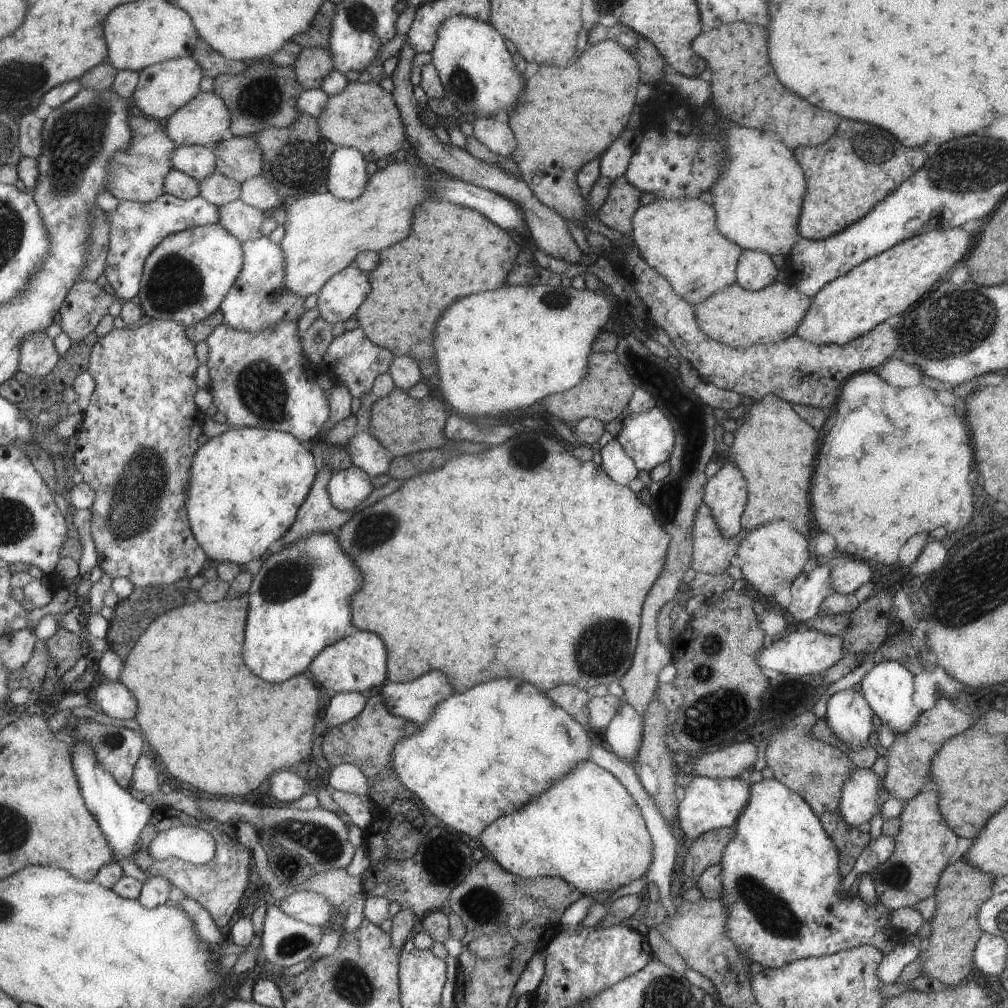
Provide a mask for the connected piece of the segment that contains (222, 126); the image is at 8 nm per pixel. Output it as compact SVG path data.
M201 92L194 96L189 104L183 108L178 108L170 119L163 121L166 133L174 143L182 145L201 145L213 148L217 143L229 135L232 114L229 112L228 105L214 92Z

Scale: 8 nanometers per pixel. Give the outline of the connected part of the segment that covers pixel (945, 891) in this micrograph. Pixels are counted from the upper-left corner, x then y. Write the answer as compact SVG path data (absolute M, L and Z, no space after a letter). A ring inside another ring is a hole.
M964 858L956 860L949 868L946 868L946 873L941 877L941 883L934 892L936 898L936 910L928 924L931 927L929 937L922 942L920 956L925 957L921 974L927 978L939 980L943 986L958 985L972 975L972 965L974 952L977 949L977 944L982 937L981 926L977 922L978 912L981 905L986 903L986 900L993 896L993 876L989 873L982 872L978 868L974 868L968 860Z

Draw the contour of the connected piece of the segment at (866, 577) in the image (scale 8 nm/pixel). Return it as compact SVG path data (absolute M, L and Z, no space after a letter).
M850 560L843 565L836 565L830 570L831 586L834 593L851 594L862 584L872 580L872 570L862 560Z

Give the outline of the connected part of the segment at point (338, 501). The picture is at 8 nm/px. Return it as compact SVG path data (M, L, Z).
M354 465L334 472L328 482L328 496L338 510L353 510L375 490L371 477Z

